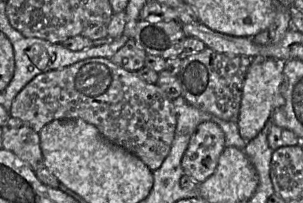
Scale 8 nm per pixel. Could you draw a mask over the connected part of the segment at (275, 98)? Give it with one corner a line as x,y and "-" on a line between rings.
256,56
252,58
243,84
239,117
237,120
241,137
245,141
255,138
270,122
275,109
284,104
281,87
284,81
283,65
286,60

